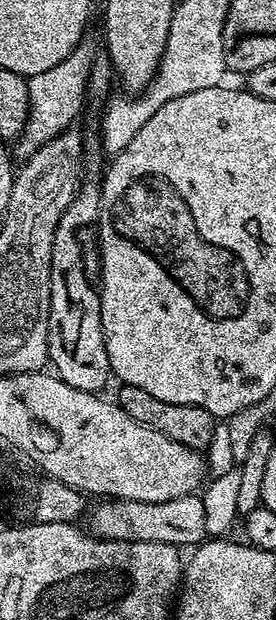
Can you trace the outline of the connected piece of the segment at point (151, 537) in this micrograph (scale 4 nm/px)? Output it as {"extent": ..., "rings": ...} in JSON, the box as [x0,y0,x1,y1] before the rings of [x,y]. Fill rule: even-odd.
{"extent":[87,495,209,547],"rings":[[[200,495],[166,499],[166,503],[117,501],[104,499],[91,506],[87,514],[87,532],[107,541],[141,541],[142,543],[170,543],[177,547],[195,547],[209,536],[206,512]]]}

